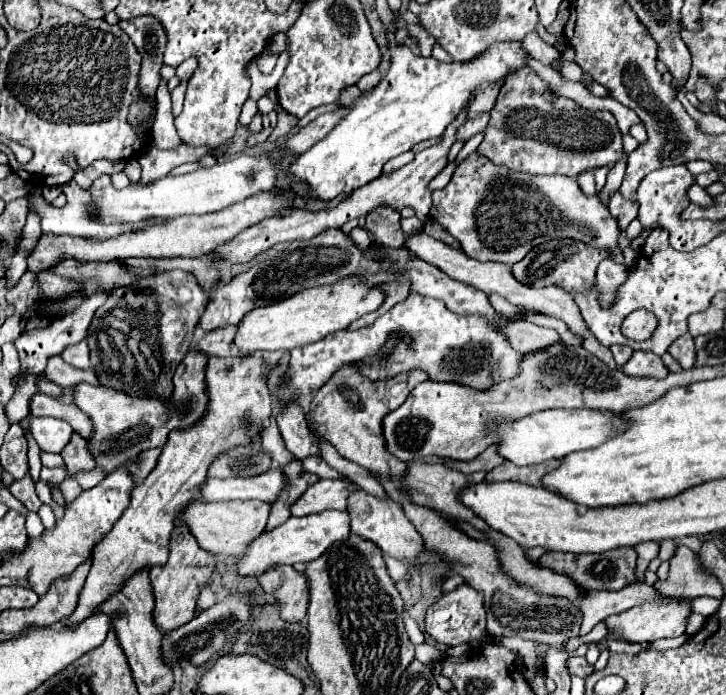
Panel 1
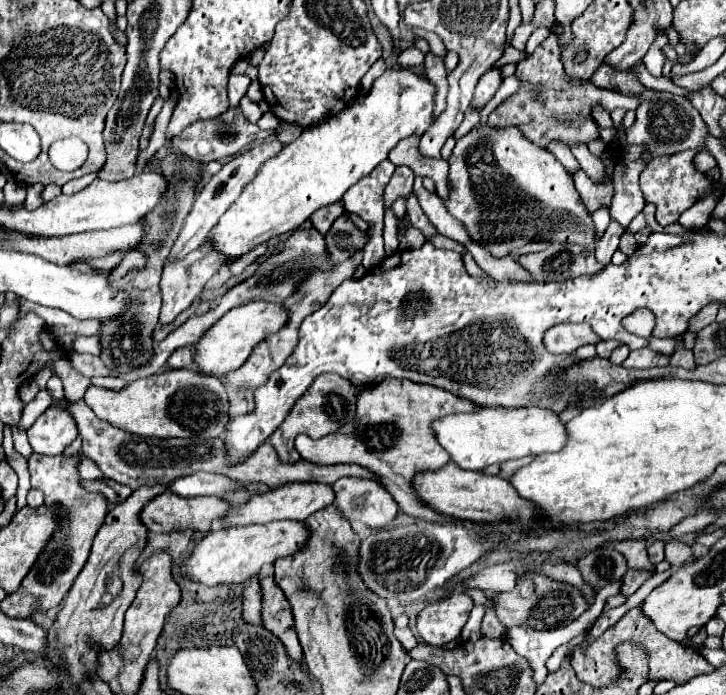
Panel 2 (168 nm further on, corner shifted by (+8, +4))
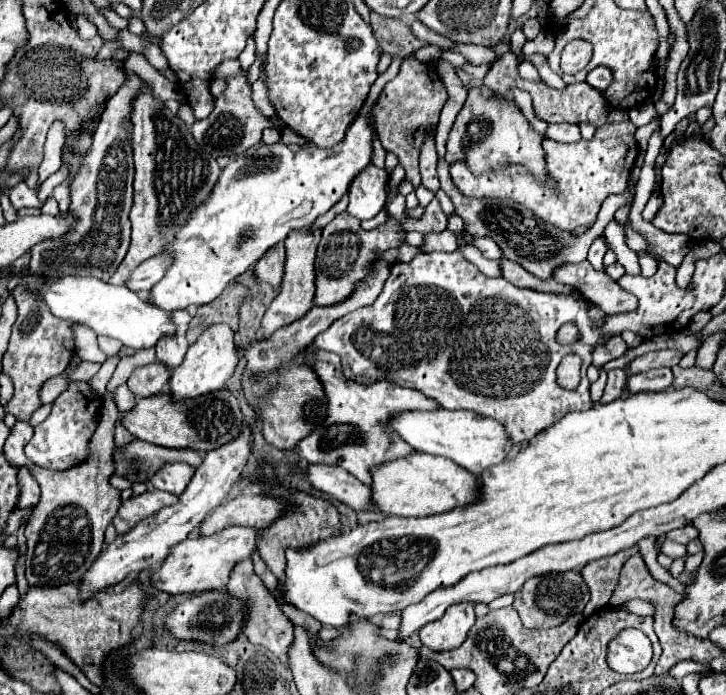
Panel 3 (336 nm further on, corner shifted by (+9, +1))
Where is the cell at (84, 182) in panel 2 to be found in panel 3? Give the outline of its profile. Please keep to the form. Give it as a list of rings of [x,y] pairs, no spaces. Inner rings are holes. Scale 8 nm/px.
[[[61,184],[61,186],[57,186],[55,190],[53,190],[53,198],[57,200],[57,204],[59,204],[59,210],[61,212],[67,212],[67,208],[69,208],[69,186],[67,184]]]

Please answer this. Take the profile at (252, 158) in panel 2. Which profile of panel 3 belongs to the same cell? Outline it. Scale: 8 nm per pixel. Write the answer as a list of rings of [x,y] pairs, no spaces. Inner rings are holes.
[[[167,254],[153,256],[133,270],[133,274],[127,278],[125,286],[133,292],[149,292],[159,282],[159,278],[163,278],[169,264],[171,264],[171,258]]]

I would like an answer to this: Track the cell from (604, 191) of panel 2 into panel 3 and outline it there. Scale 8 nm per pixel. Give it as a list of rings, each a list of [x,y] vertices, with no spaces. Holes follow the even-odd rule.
[[[625,120],[607,122],[595,130],[591,140],[581,138],[575,144],[563,144],[551,138],[543,138],[541,146],[545,150],[547,182],[539,182],[527,168],[519,164],[511,164],[501,170],[475,176],[463,160],[451,164],[451,178],[465,196],[515,200],[525,208],[533,210],[535,216],[543,218],[545,222],[551,222],[561,230],[575,230],[581,224],[591,226],[597,218],[603,200],[611,194],[621,194],[627,188],[631,168],[639,154],[635,130],[637,126]]]

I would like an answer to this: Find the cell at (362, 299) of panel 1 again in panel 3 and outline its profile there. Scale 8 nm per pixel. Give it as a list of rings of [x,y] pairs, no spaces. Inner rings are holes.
[[[213,324],[207,330],[203,330],[199,340],[187,350],[185,360],[171,372],[169,394],[173,402],[179,402],[183,398],[197,398],[215,392],[223,388],[223,384],[231,378],[235,366],[237,366],[237,348],[233,330],[227,324]]]

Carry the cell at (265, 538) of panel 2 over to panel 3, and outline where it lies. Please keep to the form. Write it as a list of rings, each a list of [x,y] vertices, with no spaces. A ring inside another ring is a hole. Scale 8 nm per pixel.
[[[233,526],[213,536],[191,536],[169,550],[163,564],[151,572],[151,584],[155,590],[167,594],[193,594],[193,592],[223,588],[229,580],[233,564],[253,554],[257,544],[257,534],[259,530]]]

